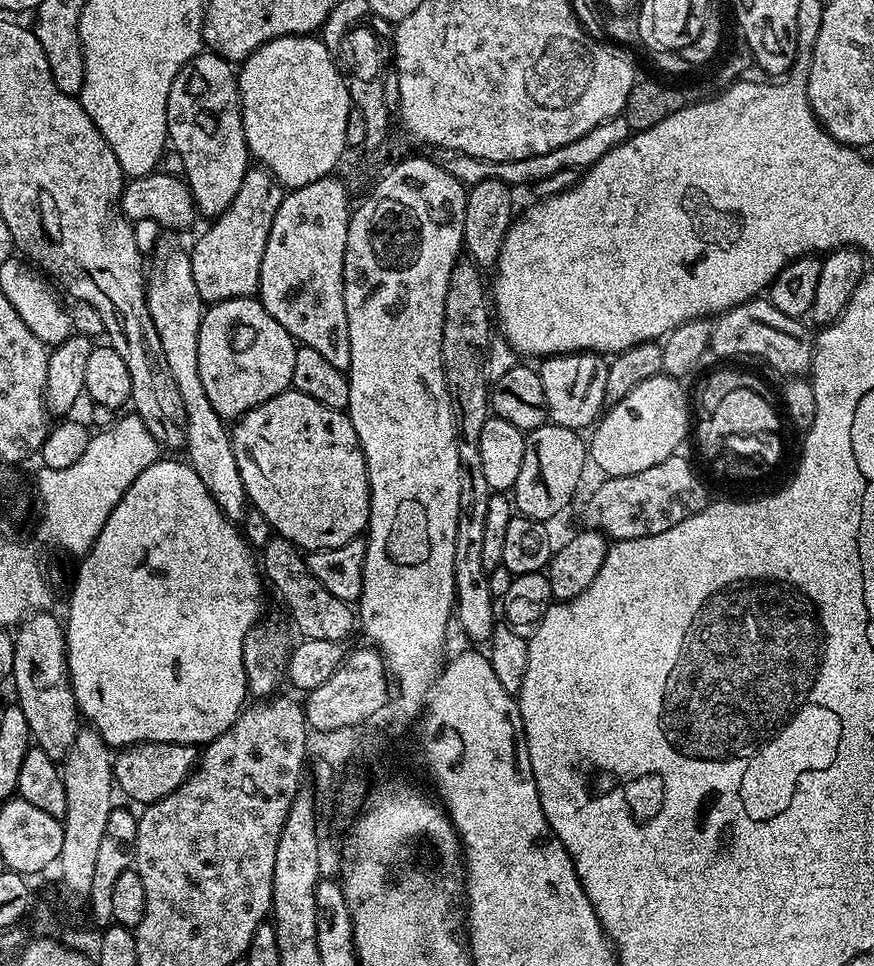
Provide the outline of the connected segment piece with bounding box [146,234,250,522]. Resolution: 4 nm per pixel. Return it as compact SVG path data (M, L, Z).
M161 234L152 247L150 267L146 272L150 318L154 322L154 330L158 330L162 351L170 365L170 374L174 382L178 382L182 406L186 406L184 445L186 453L188 452L187 463L191 464L194 474L202 478L202 486L210 490L210 498L218 502L224 517L240 522L250 505L242 486L242 474L238 474L238 458L234 458L230 428L214 410L214 406L210 406L210 398L206 398L206 389L202 387L202 378L198 378L198 330L202 326L206 301L198 294L198 286L194 286L189 249L183 248L176 236L179 235Z

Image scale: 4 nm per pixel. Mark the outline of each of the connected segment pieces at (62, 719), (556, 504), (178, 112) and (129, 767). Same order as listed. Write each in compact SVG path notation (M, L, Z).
M33 610L20 621L14 632L14 670L10 681L11 687L16 687L15 703L19 704L22 714L26 714L26 722L32 731L35 747L46 750L50 758L63 762L68 757L70 746L74 746L74 738L82 727L78 715L76 699L72 684L68 680L68 651L61 617L51 616L48 610Z
M551 422L525 435L526 454L522 454L522 470L518 470L514 489L514 508L519 515L548 522L571 502L584 476L584 463L590 460L589 445L580 436L583 435L577 429Z
M207 50L190 58L178 70L178 78L170 82L166 126L171 151L176 151L184 163L182 176L192 191L197 213L207 218L220 216L234 202L234 194L238 194L238 186L242 186L242 178L250 167L237 69Z
M146 742L145 744L129 744L115 753L112 762L112 779L115 787L120 788L132 800L137 800L140 806L147 806L166 798L171 792L176 792L182 786L184 779L190 775L198 763L198 748L194 744L171 744L170 742Z

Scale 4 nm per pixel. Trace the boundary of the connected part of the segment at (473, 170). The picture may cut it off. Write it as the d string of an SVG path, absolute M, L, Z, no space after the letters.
M623 114L614 118L606 118L606 122L598 122L594 130L586 130L582 138L574 138L574 142L566 142L566 146L558 146L558 150L550 150L546 154L534 154L530 158L518 158L517 160L507 160L506 162L494 162L493 160L483 160L474 158L461 152L446 151L441 149L435 153L434 159L446 174L453 176L458 183L471 186L478 182L486 182L486 178L499 178L502 182L519 186L531 186L537 184L542 178L548 178L550 174L556 174L558 170L574 168L577 170L587 170L594 166L614 146L626 142L630 135L630 129Z

